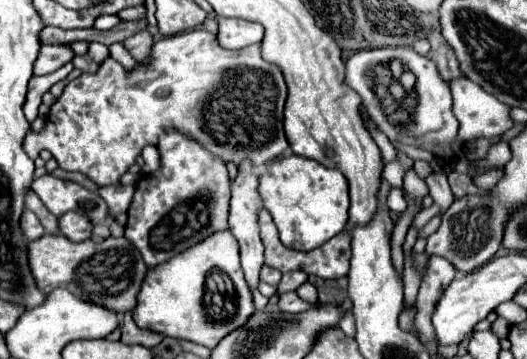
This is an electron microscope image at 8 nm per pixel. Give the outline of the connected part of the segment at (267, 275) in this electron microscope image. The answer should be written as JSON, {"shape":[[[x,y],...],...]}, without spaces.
{"shape":[[[264,266],[264,268],[260,270],[260,280],[268,282],[268,284],[272,284],[272,286],[278,286],[280,278],[282,278],[282,272],[280,272],[280,270],[274,270],[274,268],[270,268],[270,266]]]}

